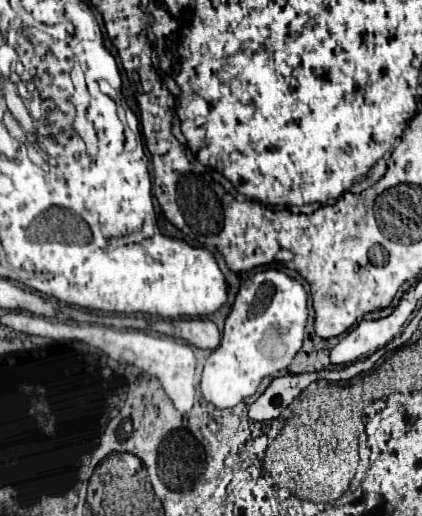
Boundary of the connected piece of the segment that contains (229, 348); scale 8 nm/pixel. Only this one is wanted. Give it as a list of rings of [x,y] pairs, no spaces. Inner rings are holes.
[[[269,268],[257,272],[251,280],[245,280],[225,320],[221,344],[205,362],[201,376],[203,398],[217,408],[233,408],[249,398],[257,390],[263,376],[275,374],[289,366],[287,362],[291,362],[293,354],[297,354],[303,345],[305,320],[307,294],[303,286],[285,272]]]

